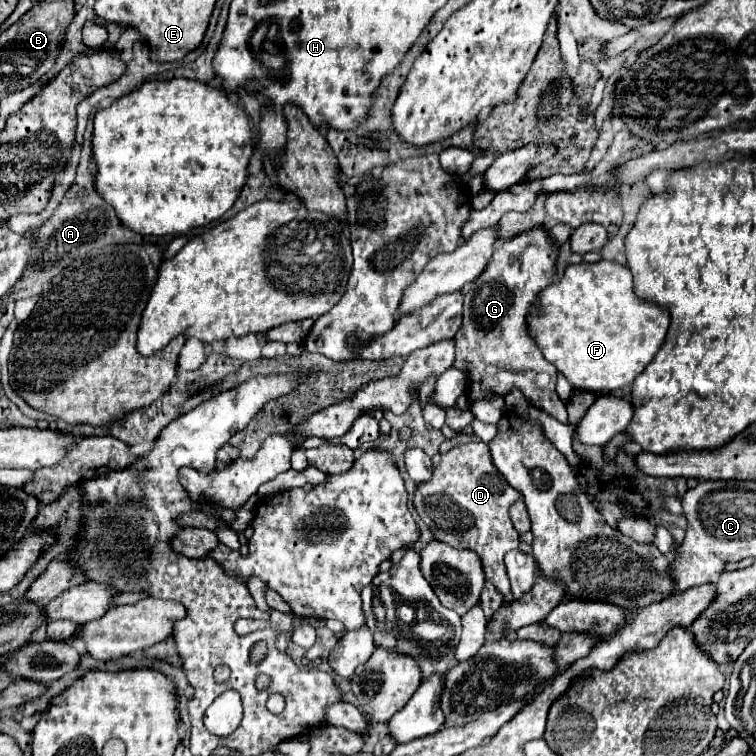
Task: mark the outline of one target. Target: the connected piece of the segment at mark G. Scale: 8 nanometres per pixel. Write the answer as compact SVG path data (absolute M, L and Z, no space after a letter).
M541 226L495 248L487 268L463 298L463 324L455 334L453 366L467 374L469 400L477 400L479 396L505 398L511 390L521 390L535 408L567 424L565 402L555 392L557 370L537 350L525 324L529 308L537 302L537 294L553 282L555 260L557 250L551 250L547 230Z

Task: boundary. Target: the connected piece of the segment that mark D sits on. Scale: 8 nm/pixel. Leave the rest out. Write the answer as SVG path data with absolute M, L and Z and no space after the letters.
M483 442L461 444L451 448L447 454L433 456L433 476L431 480L417 484L413 496L421 520L429 526L435 538L449 546L469 548L479 554L487 580L505 594L505 602L513 600L503 556L519 546L519 532L513 528L509 518L509 506L517 498L521 498L521 494L511 488L495 468L489 446Z

